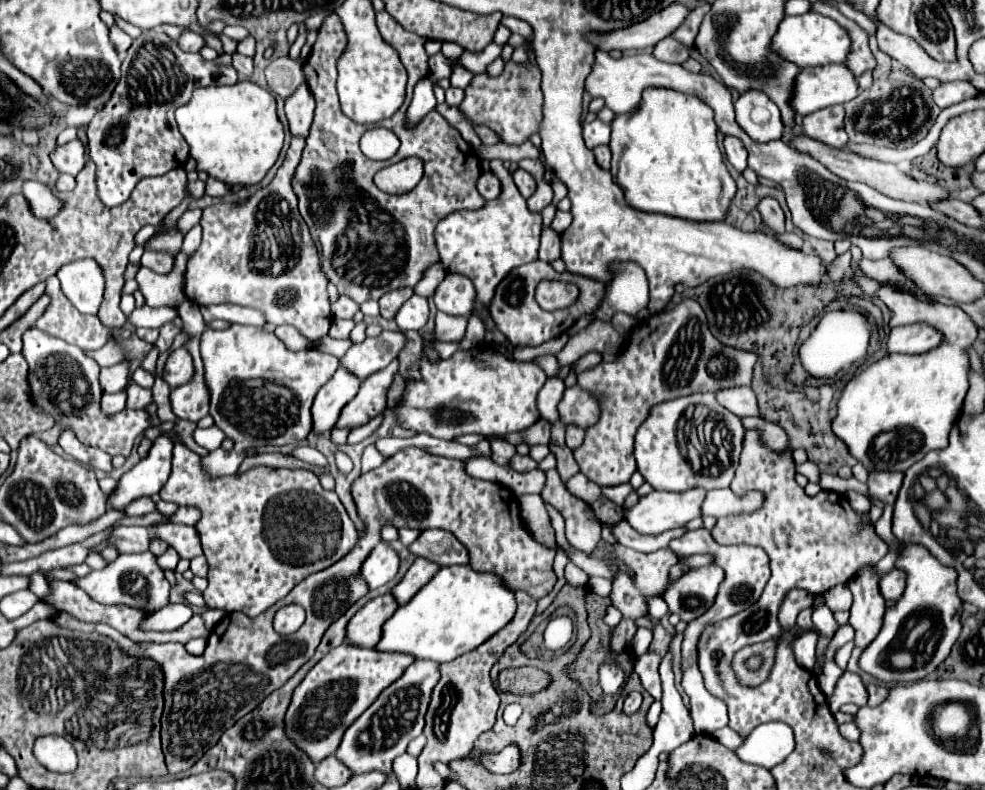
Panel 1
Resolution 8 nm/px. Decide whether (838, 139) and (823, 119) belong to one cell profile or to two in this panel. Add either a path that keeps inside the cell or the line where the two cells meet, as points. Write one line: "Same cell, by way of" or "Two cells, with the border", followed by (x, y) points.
Same cell, by way of (829, 131)

